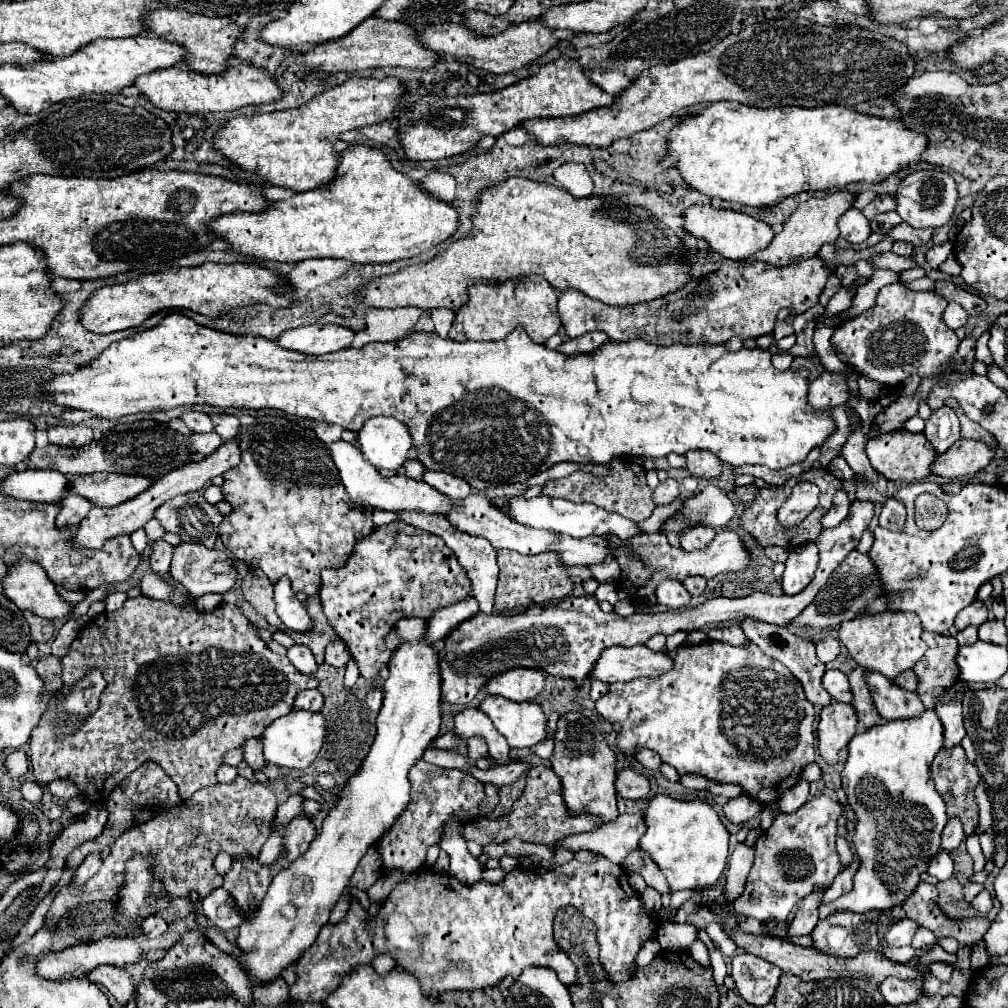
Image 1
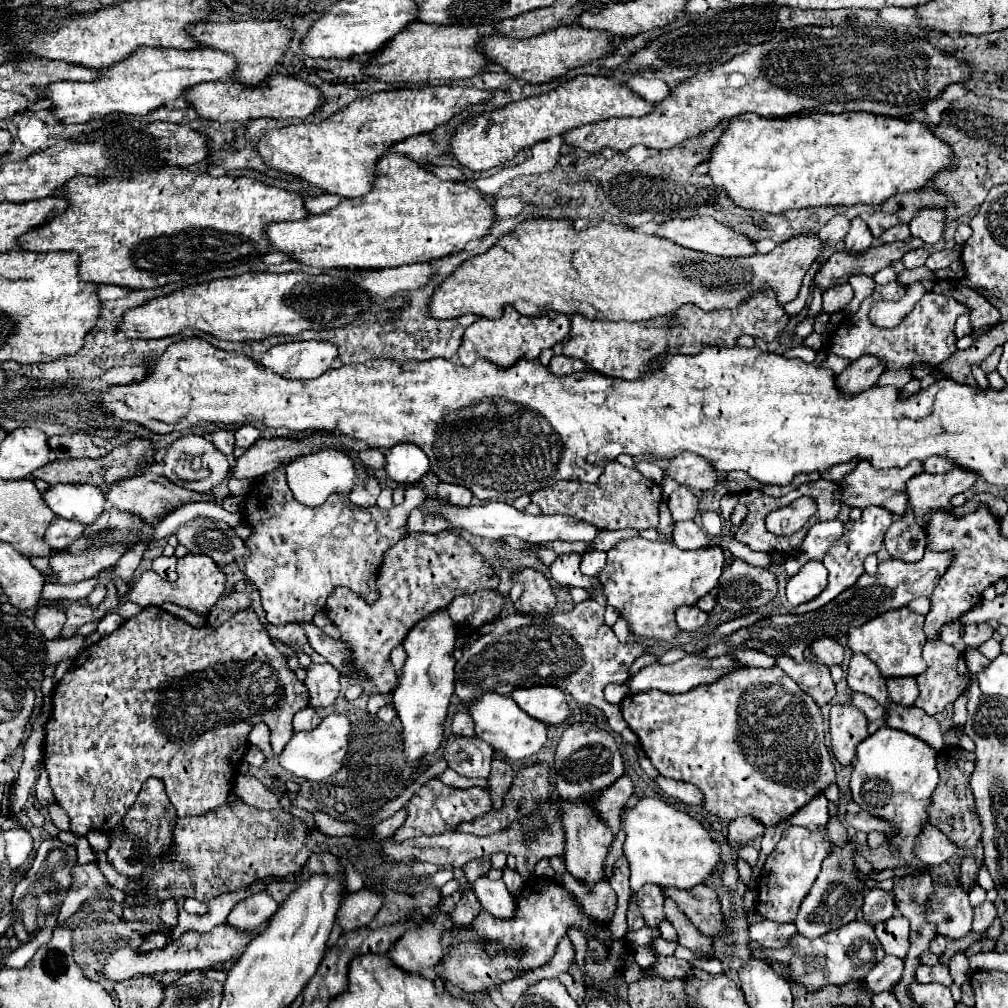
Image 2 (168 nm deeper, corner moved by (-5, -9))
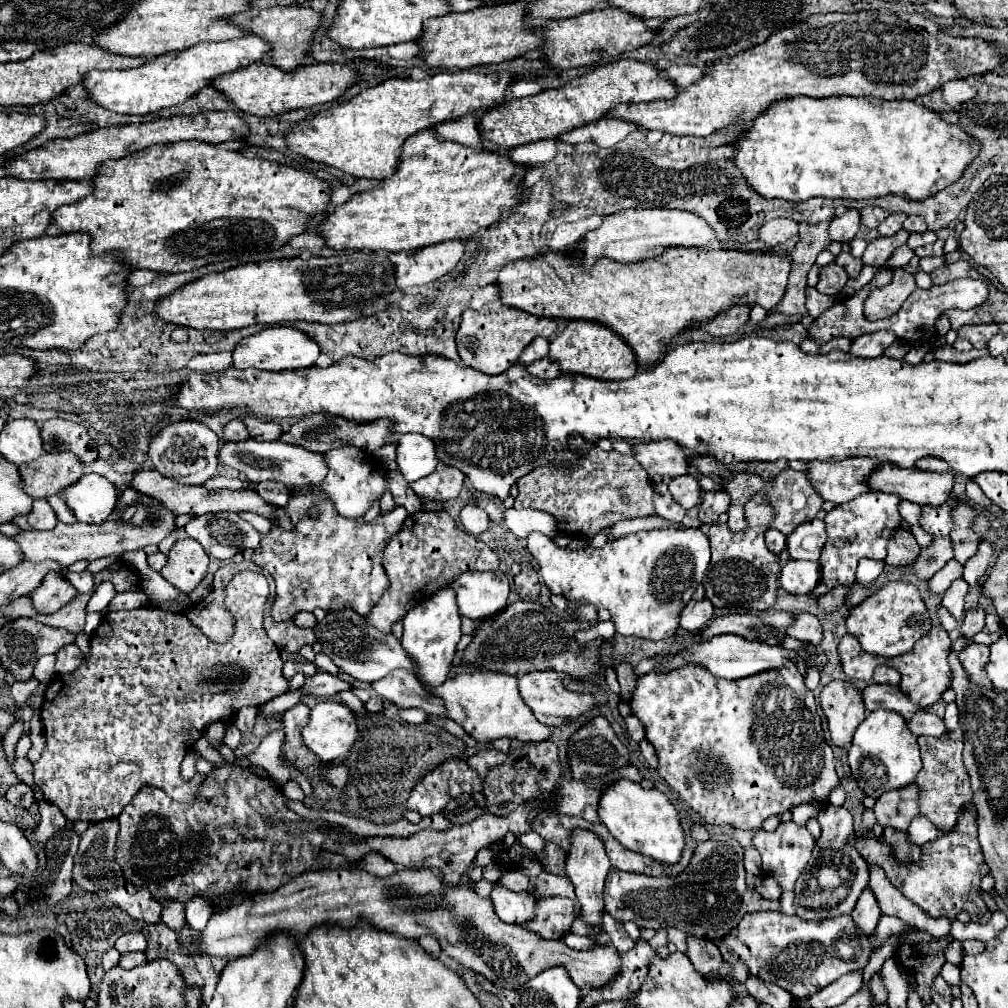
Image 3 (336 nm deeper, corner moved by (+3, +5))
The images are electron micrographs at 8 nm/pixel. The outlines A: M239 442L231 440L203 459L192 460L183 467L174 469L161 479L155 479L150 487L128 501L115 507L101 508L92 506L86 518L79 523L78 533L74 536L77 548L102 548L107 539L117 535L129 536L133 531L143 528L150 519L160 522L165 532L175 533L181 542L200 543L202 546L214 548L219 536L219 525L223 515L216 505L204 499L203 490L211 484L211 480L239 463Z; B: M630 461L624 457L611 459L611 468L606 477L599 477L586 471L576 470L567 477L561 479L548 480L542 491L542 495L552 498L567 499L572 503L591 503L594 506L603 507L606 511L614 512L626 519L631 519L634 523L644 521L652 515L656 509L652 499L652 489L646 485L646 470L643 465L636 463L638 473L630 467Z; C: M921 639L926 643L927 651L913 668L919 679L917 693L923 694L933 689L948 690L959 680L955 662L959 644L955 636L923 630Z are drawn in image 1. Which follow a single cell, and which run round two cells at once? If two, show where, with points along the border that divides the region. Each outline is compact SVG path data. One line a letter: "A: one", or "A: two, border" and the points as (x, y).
A: two, border (202, 491), (185, 492), (165, 500), (153, 511), (153, 517)
B: one
C: one

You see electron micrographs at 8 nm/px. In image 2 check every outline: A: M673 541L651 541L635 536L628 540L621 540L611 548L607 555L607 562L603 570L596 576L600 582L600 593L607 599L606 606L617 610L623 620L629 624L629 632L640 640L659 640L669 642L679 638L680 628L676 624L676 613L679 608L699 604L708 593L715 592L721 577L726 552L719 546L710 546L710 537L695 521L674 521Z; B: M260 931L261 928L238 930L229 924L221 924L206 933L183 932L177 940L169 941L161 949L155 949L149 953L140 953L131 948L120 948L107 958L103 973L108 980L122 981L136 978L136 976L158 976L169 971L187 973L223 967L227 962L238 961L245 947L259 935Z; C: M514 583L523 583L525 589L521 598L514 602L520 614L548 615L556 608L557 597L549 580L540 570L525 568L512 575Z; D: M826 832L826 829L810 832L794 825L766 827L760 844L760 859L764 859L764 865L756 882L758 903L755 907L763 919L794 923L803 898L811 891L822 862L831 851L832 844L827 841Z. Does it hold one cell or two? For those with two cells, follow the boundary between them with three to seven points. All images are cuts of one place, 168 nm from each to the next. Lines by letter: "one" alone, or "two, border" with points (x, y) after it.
A: two, border (672, 543), (682, 549), (696, 549), (709, 546)
B: one
C: one
D: two, border (783, 828), (778, 842), (765, 859)

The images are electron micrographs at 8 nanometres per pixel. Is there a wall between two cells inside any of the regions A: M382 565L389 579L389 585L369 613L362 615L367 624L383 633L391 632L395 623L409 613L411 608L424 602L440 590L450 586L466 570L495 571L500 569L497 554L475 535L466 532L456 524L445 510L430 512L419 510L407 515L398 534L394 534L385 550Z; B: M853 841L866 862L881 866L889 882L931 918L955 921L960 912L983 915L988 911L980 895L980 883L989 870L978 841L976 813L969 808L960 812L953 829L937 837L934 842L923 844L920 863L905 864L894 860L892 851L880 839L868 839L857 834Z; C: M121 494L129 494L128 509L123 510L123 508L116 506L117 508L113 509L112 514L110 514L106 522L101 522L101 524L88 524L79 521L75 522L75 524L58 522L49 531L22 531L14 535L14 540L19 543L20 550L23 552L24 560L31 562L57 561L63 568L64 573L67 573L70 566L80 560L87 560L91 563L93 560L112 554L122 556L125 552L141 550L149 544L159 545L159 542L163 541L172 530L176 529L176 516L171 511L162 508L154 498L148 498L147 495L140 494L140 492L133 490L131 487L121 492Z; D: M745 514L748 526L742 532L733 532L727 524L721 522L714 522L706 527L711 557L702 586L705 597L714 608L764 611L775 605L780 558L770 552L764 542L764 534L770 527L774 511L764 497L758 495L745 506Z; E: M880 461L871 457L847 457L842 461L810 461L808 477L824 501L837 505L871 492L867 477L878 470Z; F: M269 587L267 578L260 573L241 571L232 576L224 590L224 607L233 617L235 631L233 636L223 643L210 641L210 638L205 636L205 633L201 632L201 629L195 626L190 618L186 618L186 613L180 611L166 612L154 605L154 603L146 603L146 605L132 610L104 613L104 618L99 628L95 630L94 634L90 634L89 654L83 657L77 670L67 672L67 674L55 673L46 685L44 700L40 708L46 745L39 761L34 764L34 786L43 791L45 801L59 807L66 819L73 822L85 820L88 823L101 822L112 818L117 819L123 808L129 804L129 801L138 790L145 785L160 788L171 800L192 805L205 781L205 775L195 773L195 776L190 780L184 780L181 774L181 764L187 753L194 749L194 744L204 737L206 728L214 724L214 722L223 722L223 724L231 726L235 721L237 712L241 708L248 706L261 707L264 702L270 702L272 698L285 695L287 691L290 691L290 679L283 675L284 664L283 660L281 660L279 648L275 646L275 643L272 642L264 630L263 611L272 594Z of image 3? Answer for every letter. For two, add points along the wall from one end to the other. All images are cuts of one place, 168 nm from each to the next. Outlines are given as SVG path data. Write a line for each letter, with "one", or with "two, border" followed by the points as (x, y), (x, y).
A: one
B: one
C: one
D: one
E: one
F: one

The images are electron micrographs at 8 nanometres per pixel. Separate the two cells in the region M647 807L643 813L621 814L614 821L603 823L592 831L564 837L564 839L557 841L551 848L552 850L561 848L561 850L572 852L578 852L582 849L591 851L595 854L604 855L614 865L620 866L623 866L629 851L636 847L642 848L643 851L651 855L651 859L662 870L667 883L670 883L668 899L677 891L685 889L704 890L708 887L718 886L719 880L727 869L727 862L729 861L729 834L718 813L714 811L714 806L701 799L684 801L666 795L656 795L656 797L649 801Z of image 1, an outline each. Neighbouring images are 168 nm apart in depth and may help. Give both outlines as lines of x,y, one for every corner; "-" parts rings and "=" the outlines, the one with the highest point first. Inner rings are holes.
656,795
647,807
643,811
647,831
640,839
639,848
651,855
670,883
668,899
677,891
718,886
729,861
729,834
714,806
701,799
684,801
=
636,812
634,814
621,814
617,819
609,823
603,823
600,827
585,833
577,833
564,837
557,841
552,850
561,848
561,850
578,852
580,850
591,851
592,853
604,855
614,865
623,866
625,858
629,851
639,847
640,839
647,831
644,814

